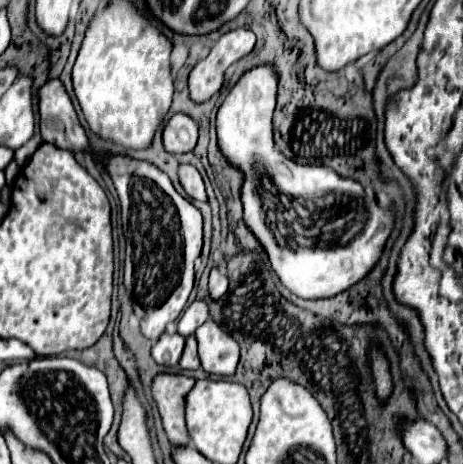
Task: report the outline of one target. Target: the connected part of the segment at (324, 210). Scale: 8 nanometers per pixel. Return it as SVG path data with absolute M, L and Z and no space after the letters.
M260 66L246 72L238 84L230 90L216 118L218 148L226 154L226 160L242 172L240 202L242 220L252 236L262 246L272 270L280 282L298 298L316 300L330 298L358 280L362 280L382 254L384 242L392 232L392 212L376 210L376 200L364 192L364 188L350 178L338 176L330 168L306 166L286 158L274 144L272 112L276 104L276 74L270 66Z

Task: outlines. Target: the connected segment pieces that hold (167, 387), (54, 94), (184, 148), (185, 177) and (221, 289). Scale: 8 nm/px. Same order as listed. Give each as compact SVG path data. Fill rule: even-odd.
M156 374L152 378L152 398L158 406L162 426L174 446L190 442L184 422L184 398L194 382L194 378L182 374Z
M48 80L38 90L38 114L40 136L44 142L52 142L66 150L80 150L88 146L84 128L80 126L72 100L60 80Z
M174 114L164 128L164 148L170 154L192 152L198 142L198 124L188 114Z
M180 164L178 178L180 178L180 184L182 184L182 188L186 190L188 196L192 196L194 200L206 202L206 190L204 190L202 176L192 164Z
M212 268L212 272L210 272L210 296L214 300L218 300L226 290L228 290L228 278L224 274L220 274L218 268Z

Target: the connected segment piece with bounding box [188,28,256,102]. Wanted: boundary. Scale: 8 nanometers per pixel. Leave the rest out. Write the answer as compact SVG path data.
M246 28L230 30L228 34L224 34L216 42L212 52L192 68L188 78L190 98L194 102L206 102L212 94L216 94L224 84L226 68L232 62L250 54L254 44L256 44L256 38Z

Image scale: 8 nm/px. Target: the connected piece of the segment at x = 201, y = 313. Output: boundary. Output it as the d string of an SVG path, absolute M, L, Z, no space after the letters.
M194 300L194 302L186 308L186 312L180 316L180 320L178 320L178 332L180 332L182 336L190 336L190 334L194 334L196 328L202 326L208 318L210 318L210 310L208 310L206 302Z

